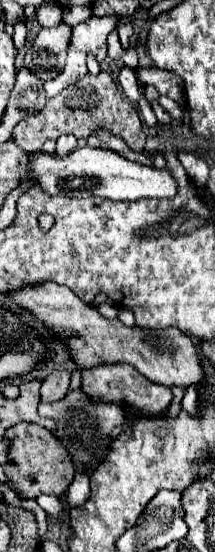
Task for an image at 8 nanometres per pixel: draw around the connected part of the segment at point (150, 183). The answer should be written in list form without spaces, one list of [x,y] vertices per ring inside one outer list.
[[[77,147],[69,157],[59,159],[43,153],[31,153],[31,167],[27,179],[35,179],[47,193],[65,197],[103,197],[111,201],[137,201],[137,199],[171,199],[177,193],[177,181],[167,169],[155,169],[125,159],[123,155],[97,149]]]

